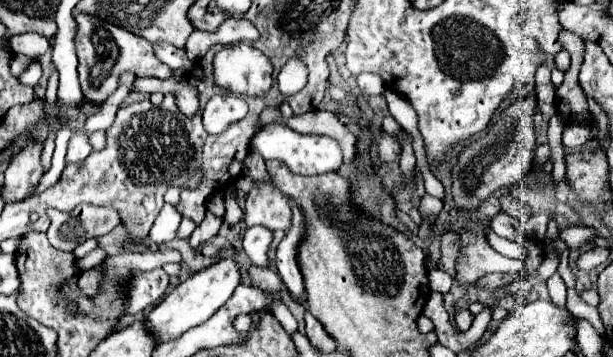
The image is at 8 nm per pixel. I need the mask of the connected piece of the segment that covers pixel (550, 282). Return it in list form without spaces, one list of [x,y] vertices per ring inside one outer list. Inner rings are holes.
[[[557,271],[546,281],[546,285],[551,301],[557,306],[566,306],[567,289]]]

